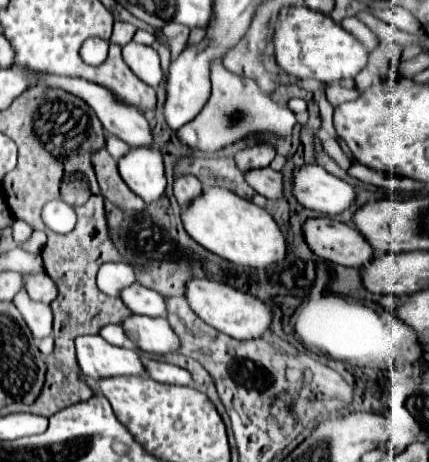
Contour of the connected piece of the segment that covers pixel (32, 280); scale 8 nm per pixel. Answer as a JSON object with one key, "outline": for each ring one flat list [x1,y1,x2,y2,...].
{"outline":[[40,272,34,276,24,276,26,282,26,290,30,294,32,300,40,300,40,302,50,302,56,298,56,284,48,278,48,274]]}

